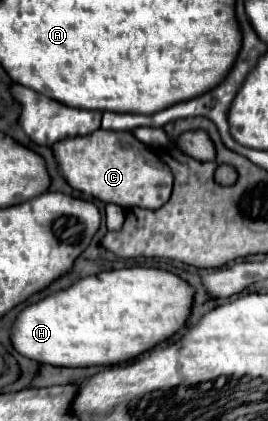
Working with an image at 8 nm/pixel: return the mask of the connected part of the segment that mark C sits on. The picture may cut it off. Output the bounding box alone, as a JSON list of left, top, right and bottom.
[52,130,172,210]

